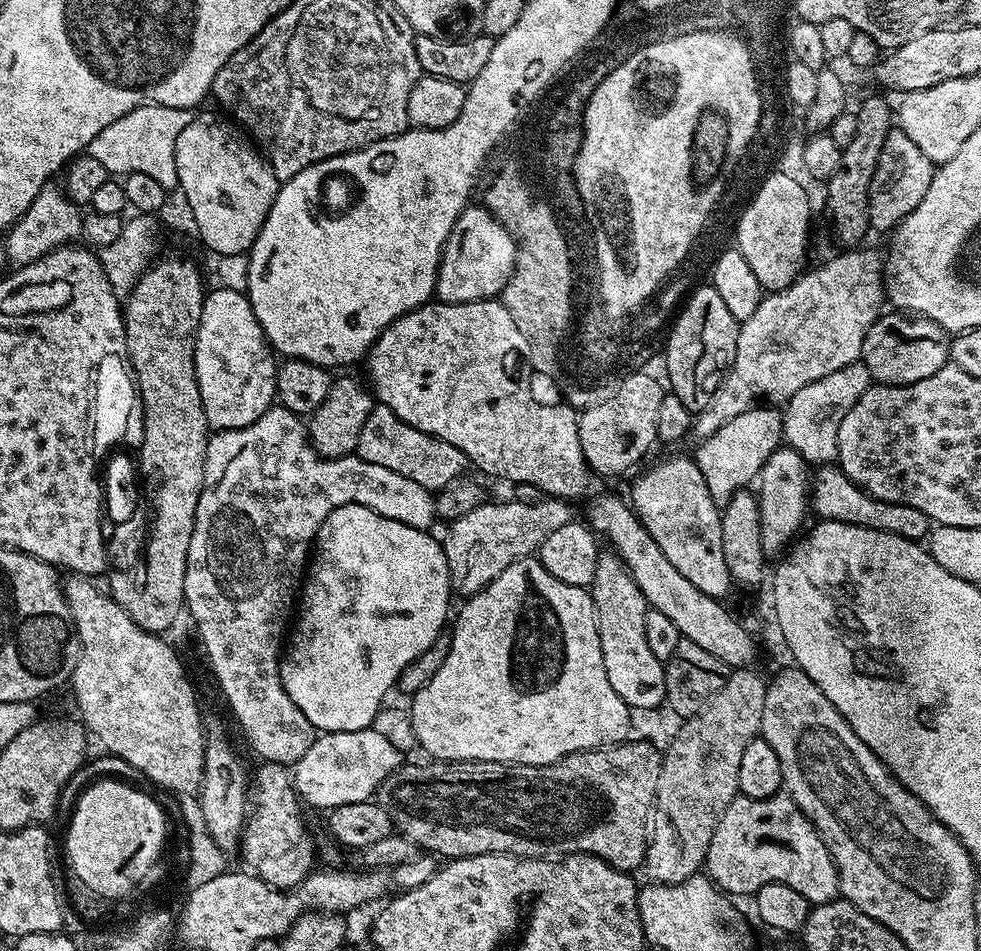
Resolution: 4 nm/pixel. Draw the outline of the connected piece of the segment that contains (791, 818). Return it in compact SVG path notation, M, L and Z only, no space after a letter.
M787 794L770 798L736 795L726 806L710 840L706 875L729 897L751 897L767 883L781 883L798 891L810 905L837 899L840 875L818 830Z

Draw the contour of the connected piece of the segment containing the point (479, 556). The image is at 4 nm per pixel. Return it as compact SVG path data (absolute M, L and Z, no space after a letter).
M511 498L505 504L481 502L466 514L447 525L448 533L442 536L448 582L453 593L461 592L461 597L473 596L482 591L506 566L524 556L531 556L561 526L573 523L573 505L567 500L546 498L534 506L526 506Z

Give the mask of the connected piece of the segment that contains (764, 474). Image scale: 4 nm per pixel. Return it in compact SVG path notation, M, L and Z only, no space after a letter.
M787 446L778 447L774 450L774 454L770 454L770 458L766 458L758 477L759 484L762 550L765 557L772 558L776 555L779 557L793 543L797 533L801 531L799 528L804 524L804 515L809 515L810 464L795 449Z

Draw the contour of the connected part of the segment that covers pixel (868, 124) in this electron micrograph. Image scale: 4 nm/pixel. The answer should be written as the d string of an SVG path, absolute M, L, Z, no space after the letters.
M868 96L855 109L856 129L854 138L850 138L850 146L846 146L840 154L838 170L826 182L828 188L828 220L832 223L832 232L840 246L856 246L861 243L867 232L868 195L870 182L874 178L874 170L878 166L878 158L882 154L882 146L886 142L886 134L894 131L894 108L880 96Z

